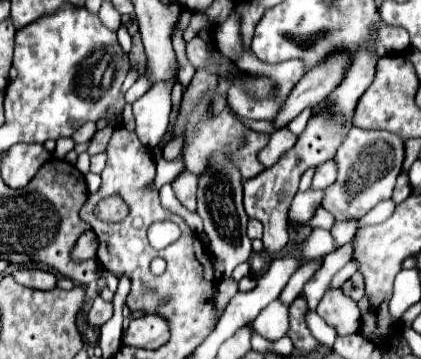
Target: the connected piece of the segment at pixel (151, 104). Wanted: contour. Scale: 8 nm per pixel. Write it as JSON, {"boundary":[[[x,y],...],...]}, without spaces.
{"boundary":[[[154,84],[134,102],[136,134],[146,148],[156,148],[166,132],[172,112],[172,86],[174,84]]]}

